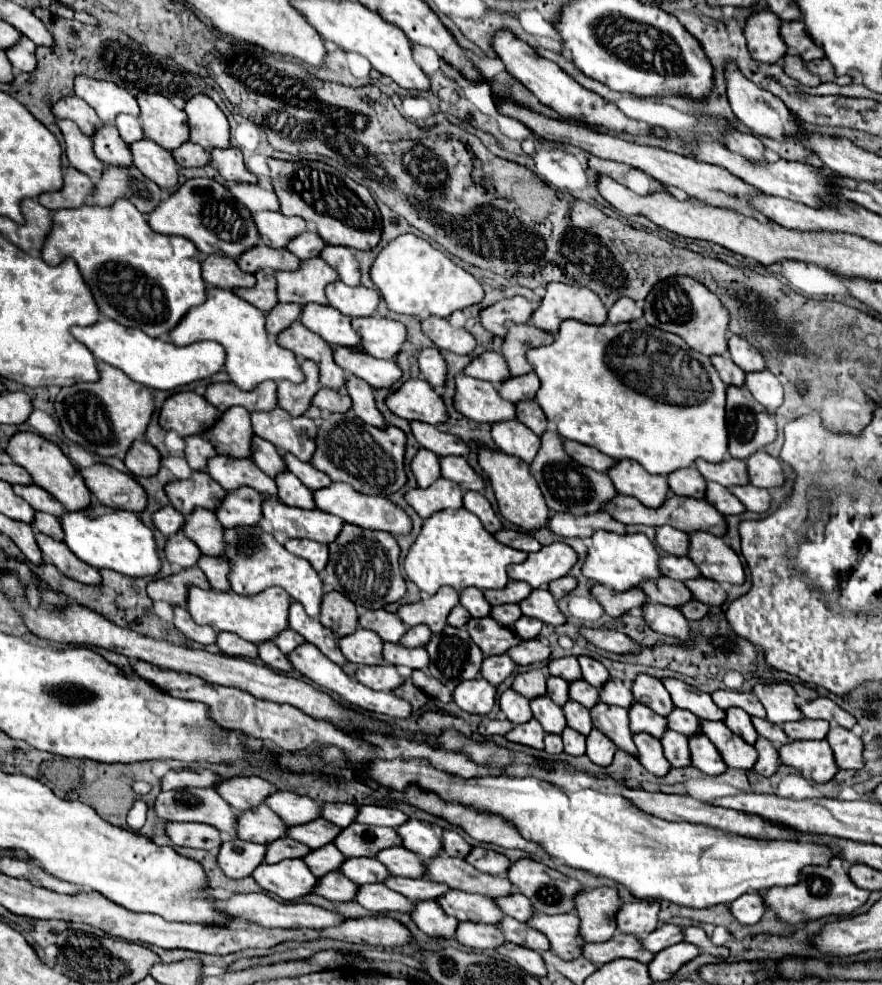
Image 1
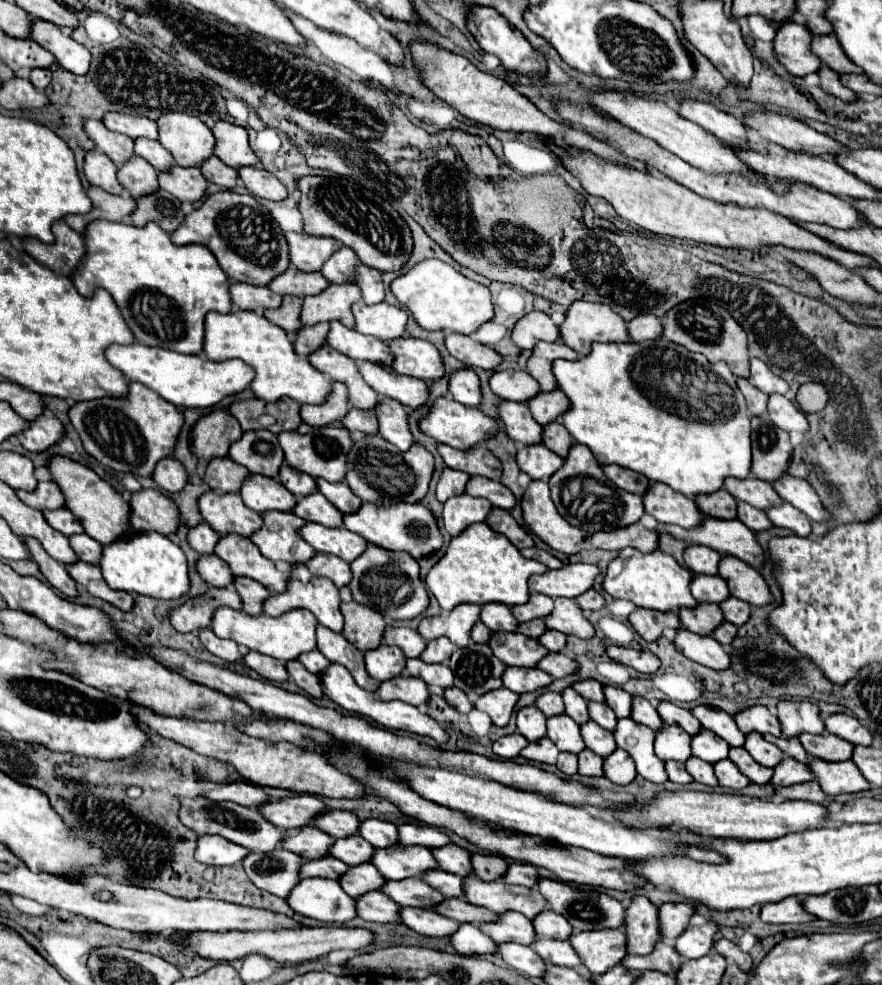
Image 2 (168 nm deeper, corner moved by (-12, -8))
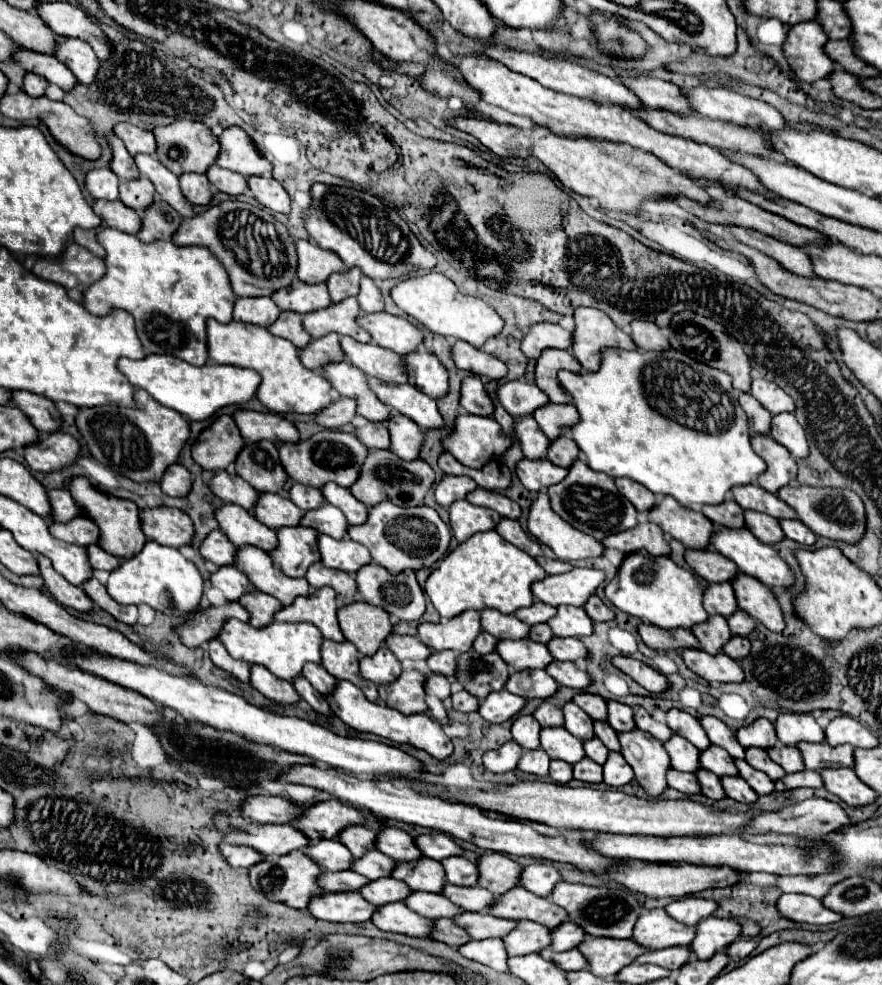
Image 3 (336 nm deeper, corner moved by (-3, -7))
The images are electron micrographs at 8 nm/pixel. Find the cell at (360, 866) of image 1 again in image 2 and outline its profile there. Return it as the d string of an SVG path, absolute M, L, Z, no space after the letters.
M414 877L414 879L402 879L402 881L386 881L386 885L382 885L380 889L382 893L390 895L392 901L396 901L398 905L410 905L410 907L432 907L436 903L440 903L444 897L432 889L430 885L426 885L422 879Z

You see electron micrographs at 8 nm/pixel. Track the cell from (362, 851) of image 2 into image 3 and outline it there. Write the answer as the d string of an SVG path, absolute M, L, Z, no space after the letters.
M369 850L363 858L357 858L353 862L353 870L369 880L379 880L389 876L389 872L393 872L393 864L397 862L389 860L389 856L381 854L379 850Z

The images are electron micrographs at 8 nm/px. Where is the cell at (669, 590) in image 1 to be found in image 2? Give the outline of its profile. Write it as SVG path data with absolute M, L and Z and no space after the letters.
M698 603L698 609L682 609L678 617L682 621L682 627L700 635L710 635L724 619L718 605L706 605L706 603Z

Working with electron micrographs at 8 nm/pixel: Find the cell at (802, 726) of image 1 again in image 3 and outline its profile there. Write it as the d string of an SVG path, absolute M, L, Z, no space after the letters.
M801 742L797 746L803 754L807 770L823 770L823 768L853 768L853 746L829 746L827 742L809 744Z

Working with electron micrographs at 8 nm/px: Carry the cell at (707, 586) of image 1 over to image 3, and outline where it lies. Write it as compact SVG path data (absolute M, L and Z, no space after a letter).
M737 610L737 614L735 616L729 616L727 618L727 622L729 622L729 628L733 630L733 634L737 634L737 636L749 636L749 632L753 632L753 628L757 626L757 622L747 614L747 612L743 612L743 610Z

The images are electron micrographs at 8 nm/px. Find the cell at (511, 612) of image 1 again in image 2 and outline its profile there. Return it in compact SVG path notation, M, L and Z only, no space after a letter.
M534 619L534 621L528 621L528 623L520 623L518 631L524 633L524 635L530 635L534 639L538 639L546 631L546 625L544 625L542 619Z

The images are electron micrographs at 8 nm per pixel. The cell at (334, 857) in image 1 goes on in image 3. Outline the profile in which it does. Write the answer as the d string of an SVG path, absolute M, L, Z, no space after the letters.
M379 878L367 884L359 890L365 900L369 900L375 906L385 906L391 902L405 902L405 896L409 896L413 890L407 884L401 884L401 880L393 878Z

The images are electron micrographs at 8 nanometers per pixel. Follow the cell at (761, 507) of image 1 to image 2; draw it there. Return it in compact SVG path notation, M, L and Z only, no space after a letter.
M782 503L780 507L770 507L766 509L766 515L770 517L770 521L778 527L788 527L792 529L796 535L802 535L802 537L808 537L810 535L810 519L794 509L790 503Z

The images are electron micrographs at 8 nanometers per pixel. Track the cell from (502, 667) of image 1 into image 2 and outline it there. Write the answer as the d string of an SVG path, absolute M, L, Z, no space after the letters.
M506 667L506 673L502 675L502 683L506 689L514 693L526 693L536 691L540 687L546 687L552 683L552 677L540 669L526 669L526 667Z

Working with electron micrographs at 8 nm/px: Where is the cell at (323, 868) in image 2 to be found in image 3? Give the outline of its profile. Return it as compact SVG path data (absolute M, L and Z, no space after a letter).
M347 870L347 872L323 872L319 876L319 884L325 892L357 892L365 884L369 884L369 880L365 880L365 876L353 870Z

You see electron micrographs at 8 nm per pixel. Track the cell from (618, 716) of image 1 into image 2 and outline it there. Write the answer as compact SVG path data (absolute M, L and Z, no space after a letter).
M630 717L618 719L616 729L614 729L614 739L620 749L630 753L630 757L636 763L636 771L644 779L652 783L664 783L668 779L664 771L664 763L662 759L656 757L654 747L652 747L654 743L652 729L648 729L646 725L638 725Z

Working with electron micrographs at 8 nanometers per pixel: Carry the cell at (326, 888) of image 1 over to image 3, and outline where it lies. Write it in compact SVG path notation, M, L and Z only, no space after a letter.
M403 902L381 906L371 920L383 932L405 934L411 938L431 938L431 930L435 926L433 920L415 914Z

